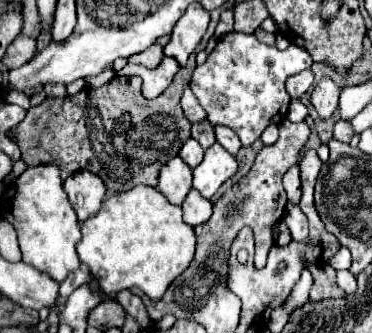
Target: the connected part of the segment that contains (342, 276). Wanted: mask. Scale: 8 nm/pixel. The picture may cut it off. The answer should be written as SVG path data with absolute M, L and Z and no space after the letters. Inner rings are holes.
M340 270L340 272L338 272L338 286L340 286L346 294L354 294L354 292L356 292L356 278L354 278L348 270Z

